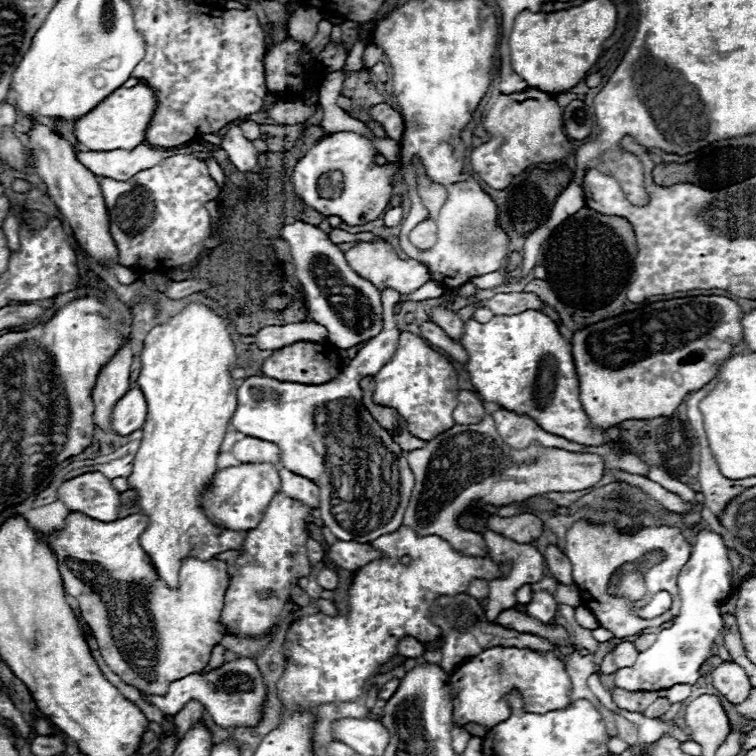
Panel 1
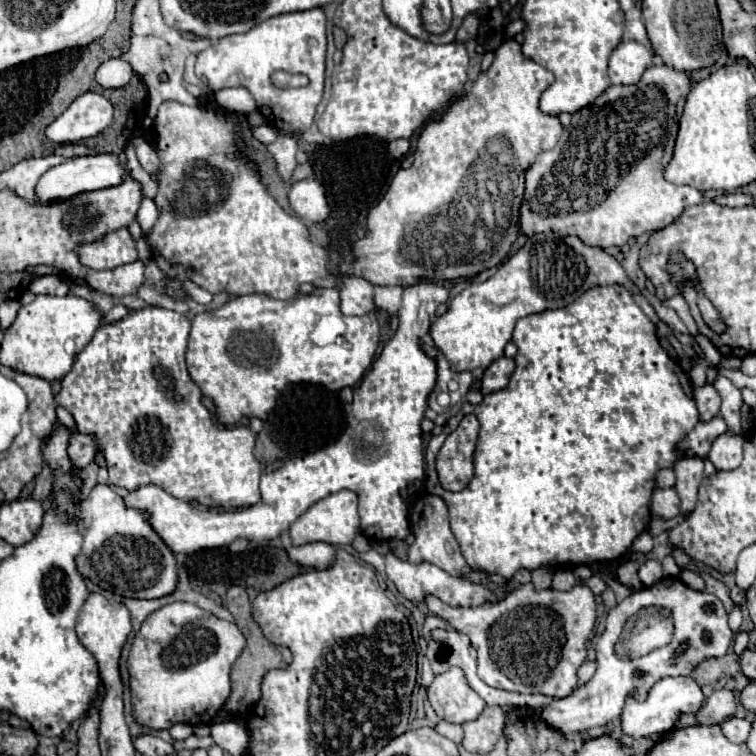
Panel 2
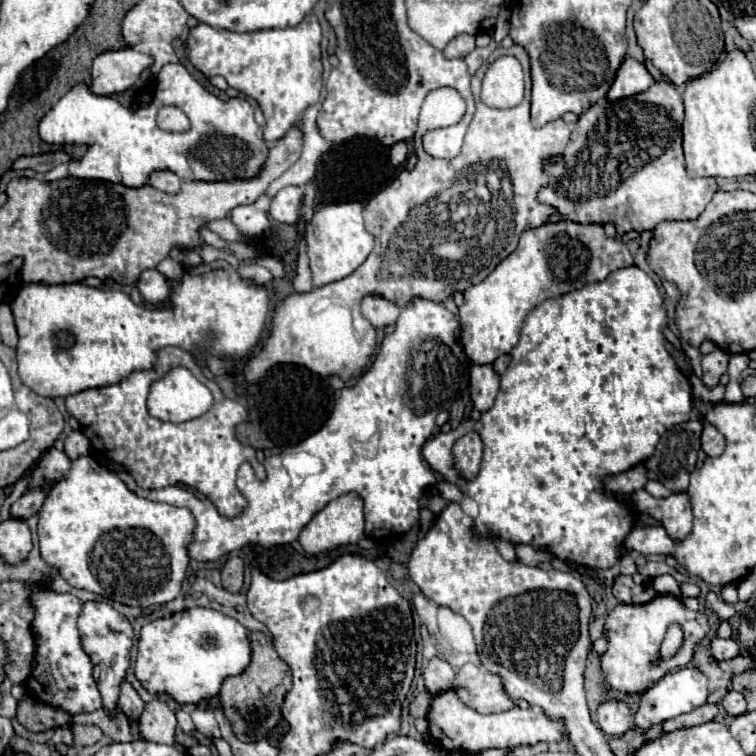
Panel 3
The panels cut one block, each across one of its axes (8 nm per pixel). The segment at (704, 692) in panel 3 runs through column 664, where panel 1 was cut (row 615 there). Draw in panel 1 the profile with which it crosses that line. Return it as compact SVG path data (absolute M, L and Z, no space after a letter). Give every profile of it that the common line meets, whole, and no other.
M702 530L692 546L690 560L684 564L678 576L680 612L674 616L674 624L664 628L656 642L638 654L636 664L628 668L628 674L644 676L644 690L664 690L674 684L696 684L700 678L700 666L712 656L714 638L718 638L722 624L720 602L732 594L732 566L728 560L726 544L720 534Z

